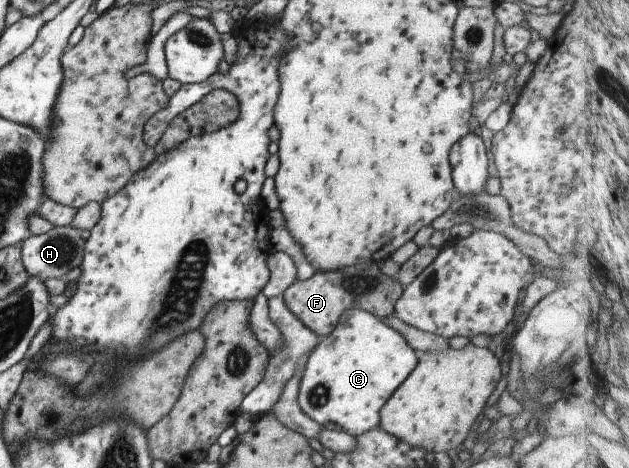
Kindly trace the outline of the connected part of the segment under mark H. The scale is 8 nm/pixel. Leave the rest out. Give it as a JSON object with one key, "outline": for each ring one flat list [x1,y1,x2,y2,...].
{"outline":[[53,226,47,233,28,235,20,241,20,262,28,277,37,277,39,281,43,282,53,277,68,279,70,277,67,277,67,272,81,265,84,243,85,235,73,229,73,226]]}

